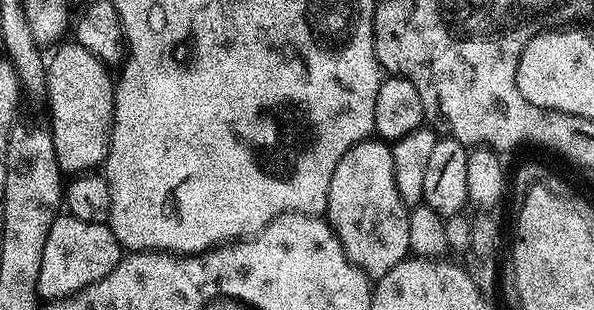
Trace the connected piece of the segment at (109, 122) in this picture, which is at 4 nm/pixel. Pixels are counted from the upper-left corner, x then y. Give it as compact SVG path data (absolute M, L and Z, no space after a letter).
M64 41L55 52L46 63L45 102L51 105L49 137L62 173L79 176L102 167L107 161L107 153L111 150L111 126L115 123L116 83L103 67L104 59L80 46L78 41Z

